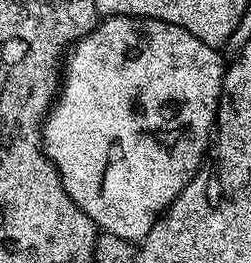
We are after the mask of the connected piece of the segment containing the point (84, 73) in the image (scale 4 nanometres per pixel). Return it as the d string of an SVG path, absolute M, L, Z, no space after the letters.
M106 17L99 20L94 26L94 30L87 37L81 37L79 41L75 41L72 48L69 50L68 56L64 61L64 80L60 85L60 92L57 94L56 100L42 126L42 143L44 152L54 166L58 168L58 176L62 178L62 186L66 188L66 194L74 200L78 208L83 209L89 217L94 220L102 233L111 233L120 239L131 243L141 242L142 238L148 235L148 231L152 231L152 227L158 222L159 217L165 214L166 208L180 195L180 191L184 191L184 187L190 180L198 174L198 169L201 167L204 158L207 156L208 150L212 144L212 138L216 132L216 122L218 120L218 102L222 96L222 80L226 74L226 65L217 48L212 45L205 45L200 39L196 39L196 35L192 35L188 31L184 31L184 27L176 27L176 23L164 23L160 19L152 19L151 17Z

